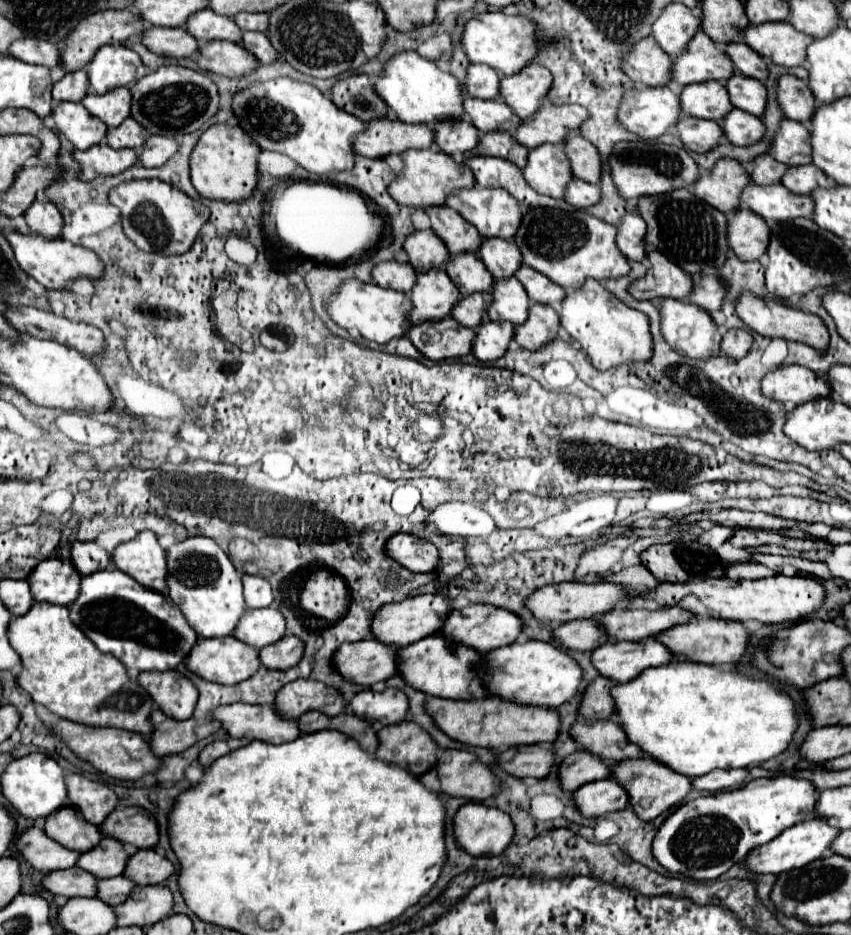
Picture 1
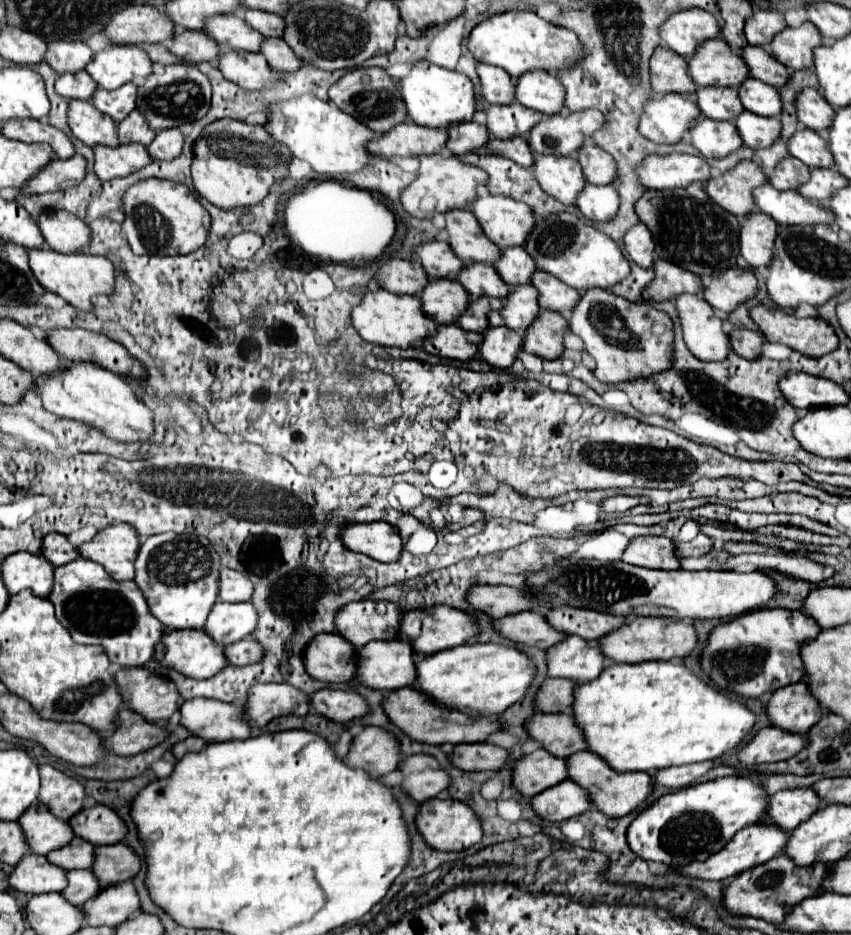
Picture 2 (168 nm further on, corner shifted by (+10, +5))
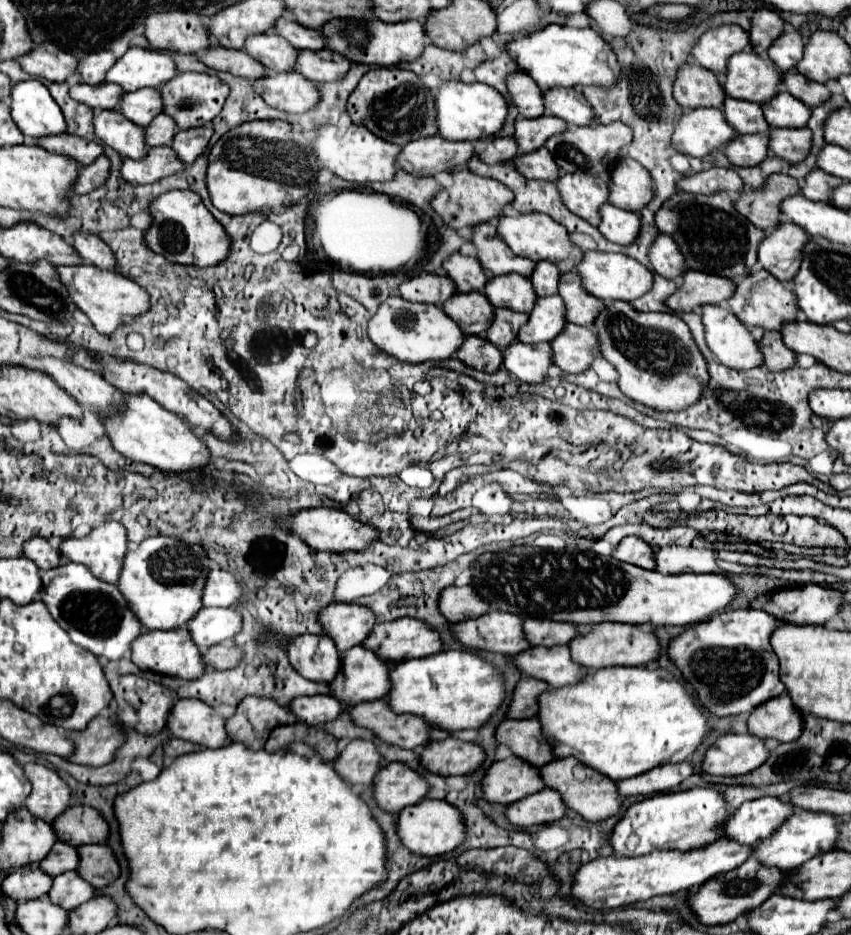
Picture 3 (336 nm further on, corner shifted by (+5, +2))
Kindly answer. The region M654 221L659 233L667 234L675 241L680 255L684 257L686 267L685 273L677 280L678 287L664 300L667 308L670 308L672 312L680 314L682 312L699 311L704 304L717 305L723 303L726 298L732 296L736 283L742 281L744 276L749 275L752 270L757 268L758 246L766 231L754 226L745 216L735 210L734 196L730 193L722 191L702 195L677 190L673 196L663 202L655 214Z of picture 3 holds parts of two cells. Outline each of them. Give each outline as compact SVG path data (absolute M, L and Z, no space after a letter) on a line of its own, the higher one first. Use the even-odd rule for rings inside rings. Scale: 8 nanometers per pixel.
M677 190L673 196L663 202L655 214L654 221L659 233L667 234L675 241L680 255L684 257L686 269L705 272L707 275L721 276L734 283L739 283L744 276L749 275L752 270L757 268L758 246L760 240L763 240L766 231L754 226L745 216L735 210L734 196L730 195L730 193L722 191L702 195Z
M686 269L677 280L678 287L664 300L672 312L699 311L704 304L721 304L732 296L736 283L727 278Z

